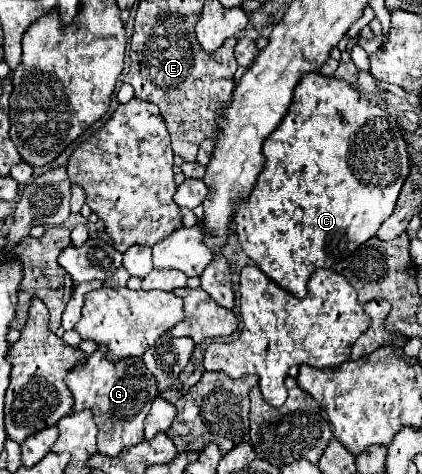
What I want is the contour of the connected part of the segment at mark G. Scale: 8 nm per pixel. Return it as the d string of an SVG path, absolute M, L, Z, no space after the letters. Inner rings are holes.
M100 345L84 365L78 365L72 373L68 373L64 381L74 397L72 413L90 409L94 415L94 421L98 425L98 445L100 455L116 457L120 451L138 445L142 441L144 429L142 421L148 415L156 393L156 379L146 369L142 357L128 357L128 361L108 361L106 349Z

